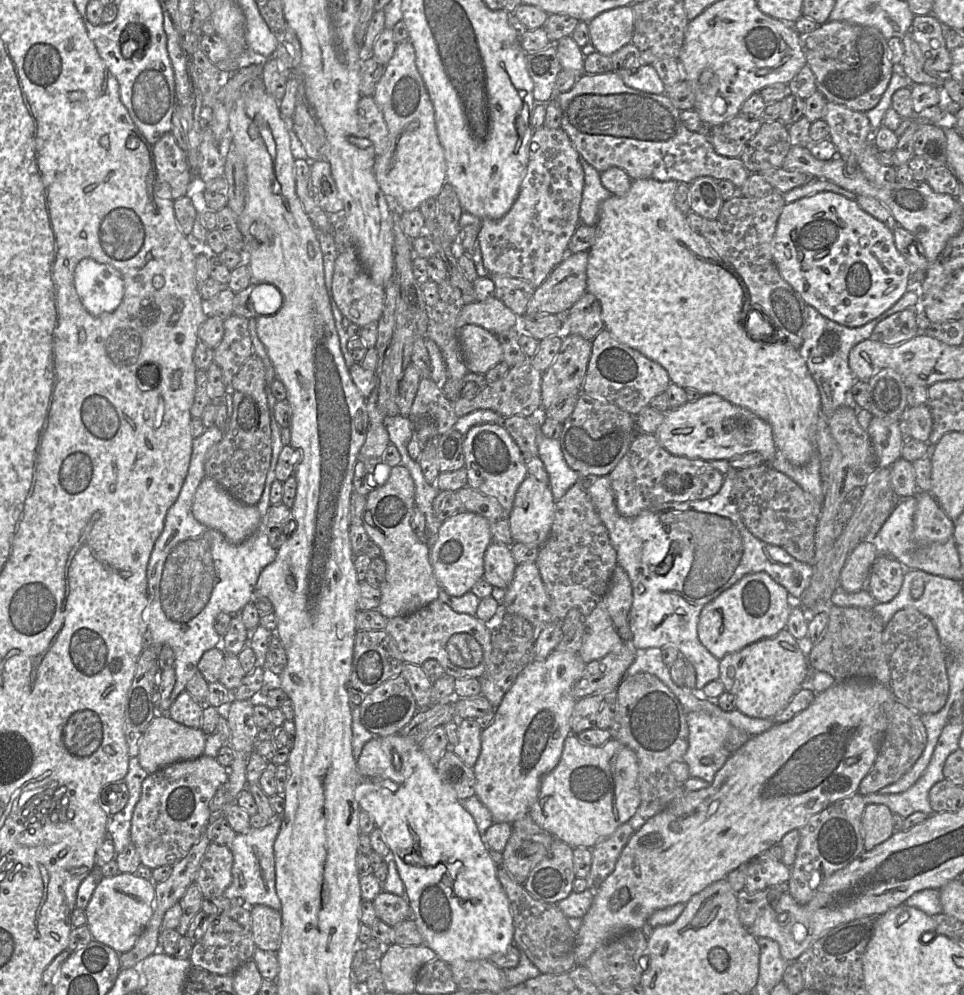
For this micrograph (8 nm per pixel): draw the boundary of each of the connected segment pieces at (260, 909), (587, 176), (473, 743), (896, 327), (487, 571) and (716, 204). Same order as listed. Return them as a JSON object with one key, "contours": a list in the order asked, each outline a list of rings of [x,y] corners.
{"contours":[[[[266,905],[251,907],[252,934],[257,949],[276,953],[281,943],[281,912]]],[[[581,156],[584,171],[584,187],[579,209],[580,224],[595,226],[599,219],[601,204],[612,194],[602,185],[600,173]]],[[[476,719],[458,720],[458,742],[450,750],[470,768],[475,765],[481,751],[481,732]]],[[[918,307],[907,308],[880,321],[871,338],[887,345],[896,345],[913,338],[919,332]]],[[[492,541],[484,554],[483,578],[493,587],[506,590],[514,578],[516,566],[510,546]]],[[[701,176],[689,184],[690,209],[704,219],[716,220],[723,200],[718,180],[710,176]]]]}

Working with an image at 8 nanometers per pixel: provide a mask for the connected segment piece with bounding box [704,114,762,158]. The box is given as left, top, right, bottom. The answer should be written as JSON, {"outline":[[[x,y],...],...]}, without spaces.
{"outline":[[[739,114],[723,124],[704,130],[719,155],[737,158],[741,155],[745,144],[757,133],[761,124],[759,118]]]}

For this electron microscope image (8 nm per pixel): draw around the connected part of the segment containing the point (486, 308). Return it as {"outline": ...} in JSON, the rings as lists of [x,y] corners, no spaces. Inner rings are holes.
{"outline":[[[498,298],[464,304],[457,323],[457,330],[464,324],[475,324],[498,335],[513,328],[520,328],[520,318]]]}

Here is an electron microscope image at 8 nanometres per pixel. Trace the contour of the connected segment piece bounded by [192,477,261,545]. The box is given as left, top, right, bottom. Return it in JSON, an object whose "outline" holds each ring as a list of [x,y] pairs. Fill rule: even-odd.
{"outline":[[[204,477],[199,484],[194,496],[192,512],[197,521],[219,531],[229,543],[234,545],[241,544],[252,536],[261,522],[256,505],[250,506],[240,502],[210,477]]]}

